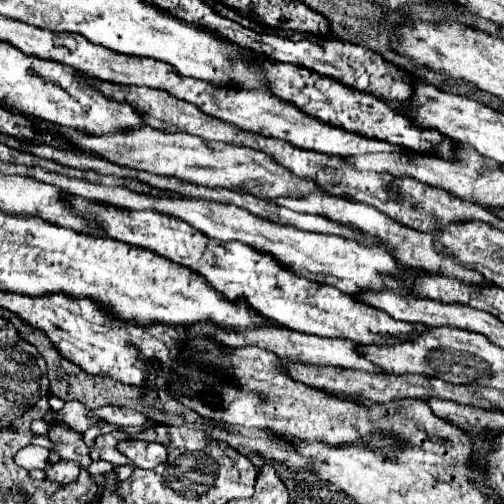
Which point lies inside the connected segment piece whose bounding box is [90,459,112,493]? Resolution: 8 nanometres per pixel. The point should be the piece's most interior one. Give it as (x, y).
(97, 469)

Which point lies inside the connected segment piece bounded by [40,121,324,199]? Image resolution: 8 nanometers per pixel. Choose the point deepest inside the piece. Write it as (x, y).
(210, 163)

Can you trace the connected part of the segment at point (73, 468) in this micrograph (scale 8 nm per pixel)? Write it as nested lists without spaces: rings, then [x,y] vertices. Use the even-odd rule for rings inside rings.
[[[58,461],[56,465],[46,467],[46,479],[56,483],[70,483],[78,475],[78,465],[74,461]]]

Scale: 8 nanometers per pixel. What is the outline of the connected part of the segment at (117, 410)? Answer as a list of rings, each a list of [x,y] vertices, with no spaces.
[[[100,407],[96,409],[94,415],[100,415],[100,419],[104,419],[106,423],[114,423],[114,425],[144,425],[146,417],[134,409],[126,409],[126,407]]]

